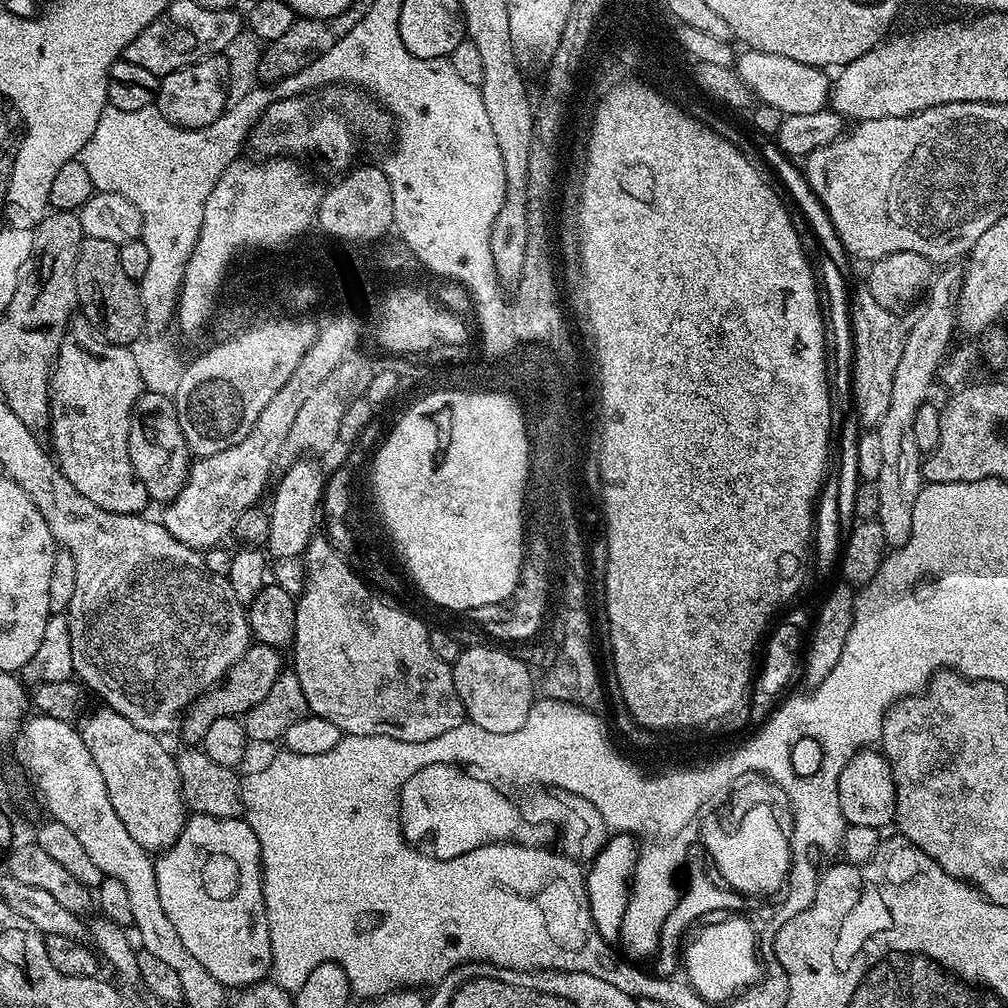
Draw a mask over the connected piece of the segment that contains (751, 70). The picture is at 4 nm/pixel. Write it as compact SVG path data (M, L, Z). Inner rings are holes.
M744 50L735 57L734 71L759 103L774 106L785 116L814 114L830 100L830 76L825 69L794 62L794 58L782 58L782 54Z

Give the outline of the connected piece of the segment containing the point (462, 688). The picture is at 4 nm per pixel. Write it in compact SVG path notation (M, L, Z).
M492 646L465 647L452 665L454 686L465 717L482 726L482 730L490 730L490 734L514 734L514 730L522 730L522 722L526 722L534 703L531 674L528 665L519 661L511 651L503 652Z

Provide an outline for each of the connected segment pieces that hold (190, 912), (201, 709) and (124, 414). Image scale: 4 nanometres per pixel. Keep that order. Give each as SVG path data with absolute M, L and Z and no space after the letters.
M189 815L184 822L182 834L155 857L155 871L158 882L158 898L162 898L162 910L166 910L166 918L170 918L174 930L178 930L178 938L182 938L182 946L210 970L210 974L225 989L239 990L248 987L250 984L259 984L260 981L269 979L272 971L272 951L270 950L270 926L268 925L268 907L264 905L264 873L260 867L260 843L250 830L248 821L243 818L231 816L230 818L210 818L209 816Z
M256 642L248 647L242 654L242 658L238 658L234 666L230 666L223 680L216 687L209 688L183 713L178 728L179 731L184 731L184 736L188 739L187 743L192 746L199 745L203 741L206 729L214 723L214 718L227 716L240 718L254 706L258 706L258 702L266 698L270 686L274 686L274 682L280 677L282 671L280 655L277 649L271 648L268 644Z
M73 327L64 333L64 341L52 365L52 378L48 381L48 407L50 409L51 451L56 465L70 478L78 494L86 494L94 506L118 514L131 516L143 513L150 504L146 486L134 474L128 453L128 427L132 421L132 407L136 399L145 391L144 382L139 376L138 365L128 346L109 344L107 340L91 331Z

